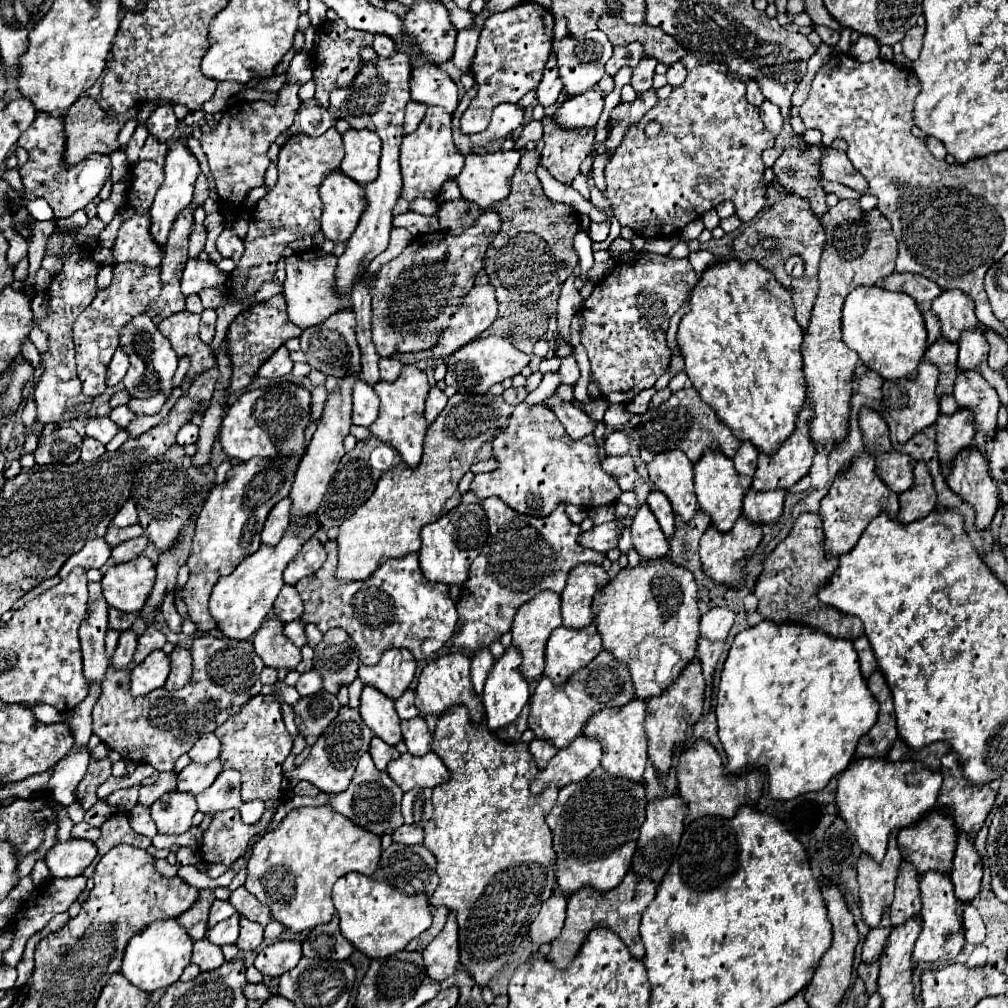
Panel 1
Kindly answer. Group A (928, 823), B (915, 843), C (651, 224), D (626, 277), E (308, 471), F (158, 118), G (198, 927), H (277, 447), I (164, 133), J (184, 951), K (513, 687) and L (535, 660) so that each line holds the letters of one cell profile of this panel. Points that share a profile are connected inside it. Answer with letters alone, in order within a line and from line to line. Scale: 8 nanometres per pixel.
A B
C
D
E
F I
G
H
J
K
L

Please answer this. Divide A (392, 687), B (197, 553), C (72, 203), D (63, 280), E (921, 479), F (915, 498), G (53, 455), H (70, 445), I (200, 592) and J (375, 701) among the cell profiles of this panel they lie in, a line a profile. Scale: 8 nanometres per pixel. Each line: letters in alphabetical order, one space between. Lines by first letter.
A
B I
C
D
E F
G H
J

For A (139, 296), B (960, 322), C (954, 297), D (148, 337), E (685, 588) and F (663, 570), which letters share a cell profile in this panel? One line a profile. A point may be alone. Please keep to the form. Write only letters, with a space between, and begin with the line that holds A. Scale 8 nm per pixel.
A
B C
D
E F

